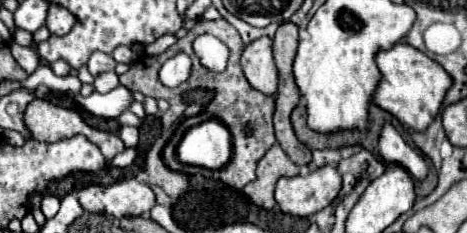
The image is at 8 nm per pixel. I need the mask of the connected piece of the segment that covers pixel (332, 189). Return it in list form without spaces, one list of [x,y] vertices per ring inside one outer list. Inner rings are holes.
[[[326,165],[306,177],[282,177],[276,183],[276,201],[288,215],[310,217],[328,207],[342,189],[340,173]]]

